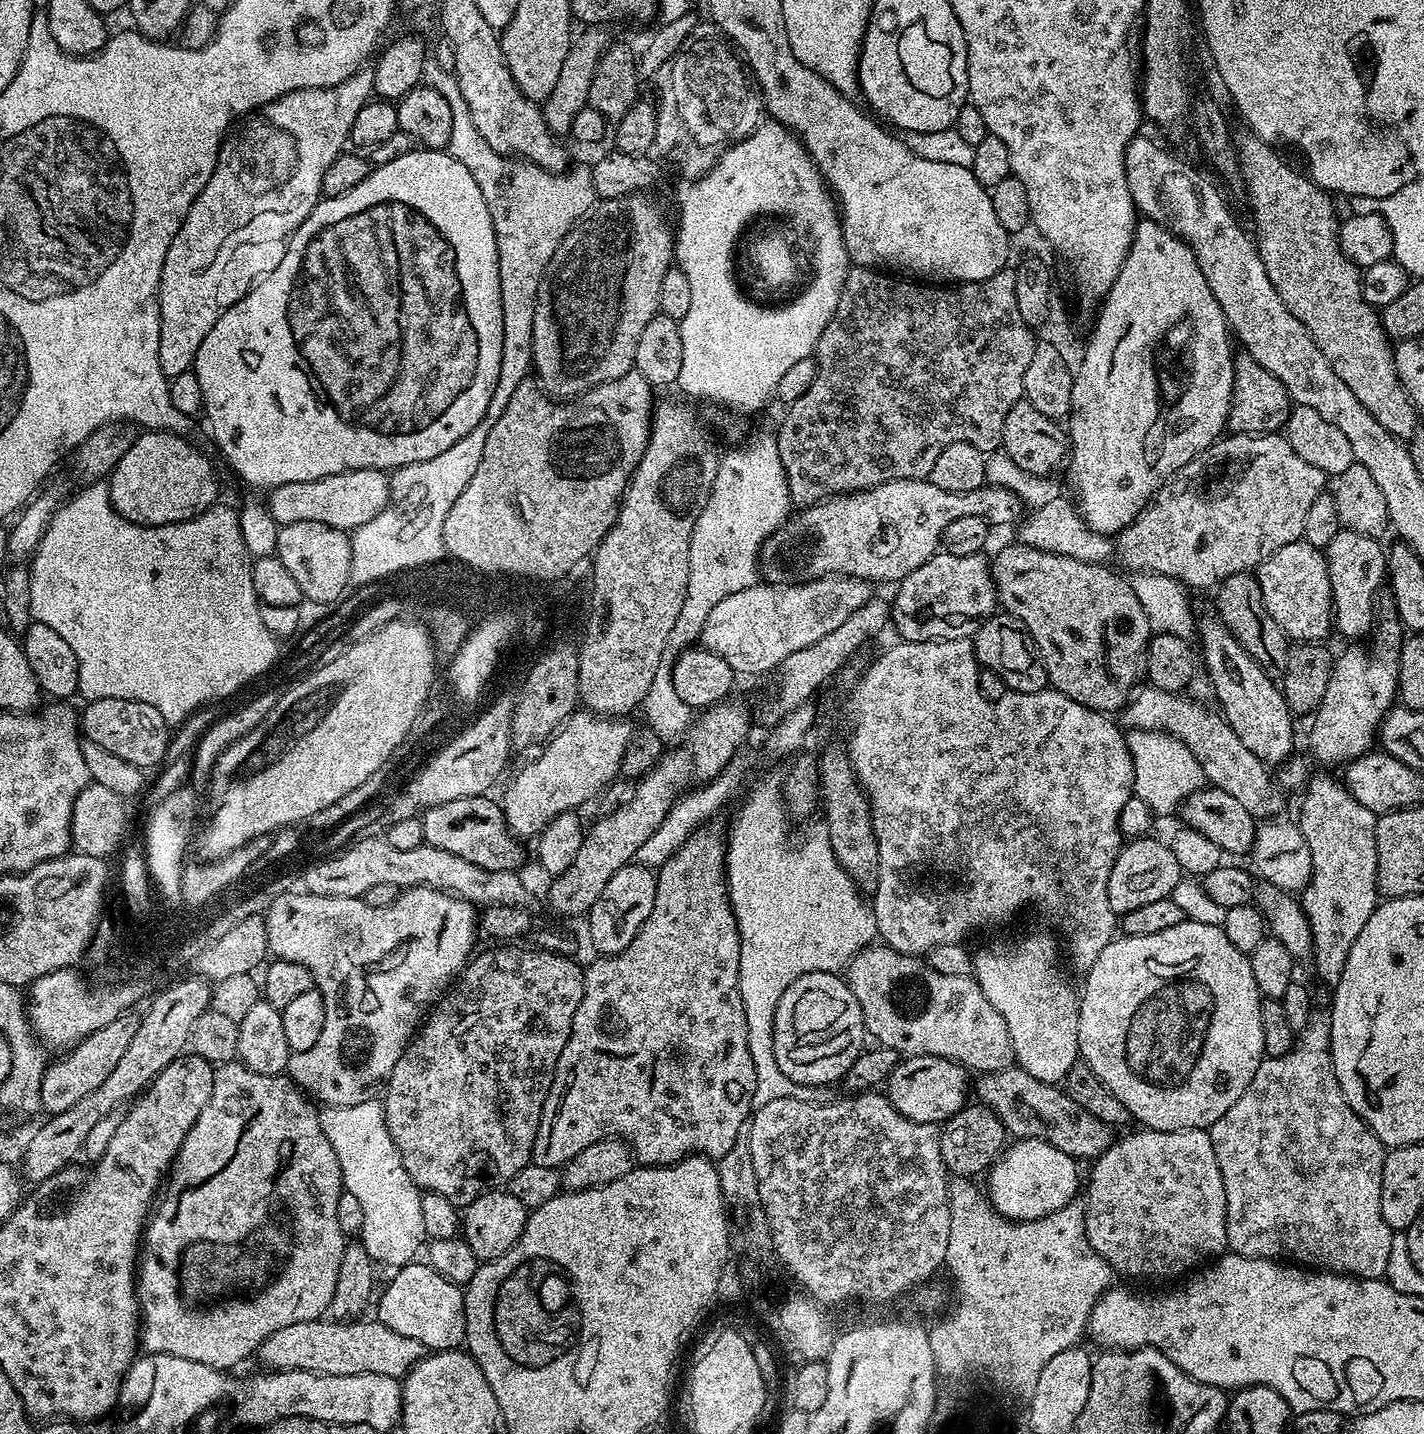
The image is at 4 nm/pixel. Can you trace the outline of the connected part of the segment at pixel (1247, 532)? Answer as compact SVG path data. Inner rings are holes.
M1228 434L1210 445L1206 451L1197 454L1186 466L1182 466L1182 470L1177 472L1168 483L1162 485L1148 507L1136 517L1135 522L1128 528L1121 530L1115 537L1114 556L1115 559L1120 559L1126 567L1132 568L1133 573L1157 572L1180 581L1181 584L1192 590L1208 587L1211 589L1213 586L1219 585L1220 581L1230 578L1234 574L1255 569L1267 556L1282 550L1282 546L1301 539L1306 526L1306 514L1314 500L1320 496L1321 492L1325 491L1325 488L1326 473L1318 470L1318 466L1310 466L1310 462L1306 462L1306 458L1298 458L1298 454L1294 454L1290 442L1283 435Z

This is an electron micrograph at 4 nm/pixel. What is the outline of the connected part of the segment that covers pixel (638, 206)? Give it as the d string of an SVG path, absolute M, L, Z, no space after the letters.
M633 194L600 200L587 217L566 234L550 266L543 269L544 277L536 295L532 363L538 383L549 397L575 398L633 371L638 337L646 322L660 311L662 278L666 278L674 264L673 229L668 229L663 214L648 198L644 194Z

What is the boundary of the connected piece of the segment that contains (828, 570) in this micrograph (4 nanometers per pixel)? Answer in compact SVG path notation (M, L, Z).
M931 479L895 480L882 486L867 488L861 492L847 492L844 496L829 496L827 500L793 511L782 527L777 528L772 536L760 547L758 572L770 584L804 584L807 580L817 580L823 576L853 576L859 580L877 582L892 580L899 582L906 578L922 562L936 555L940 548L940 539L957 518L982 518L989 525L1015 525L1022 516L1022 505L1010 490L997 484L988 484L982 488L951 492L934 486Z

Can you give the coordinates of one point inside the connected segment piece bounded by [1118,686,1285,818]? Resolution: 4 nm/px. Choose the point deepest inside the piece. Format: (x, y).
(1226, 763)

